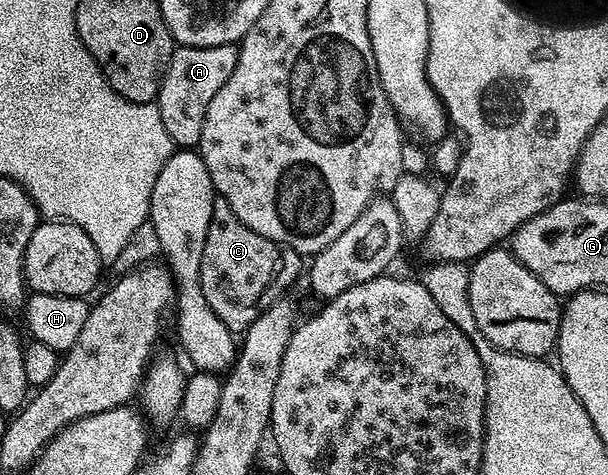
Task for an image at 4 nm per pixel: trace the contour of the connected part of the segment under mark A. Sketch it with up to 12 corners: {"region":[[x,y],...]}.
{"region":[[236,43],[178,46],[155,102],[178,148],[200,144]]}

